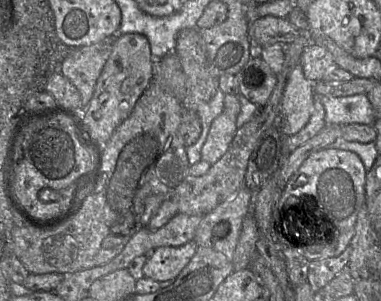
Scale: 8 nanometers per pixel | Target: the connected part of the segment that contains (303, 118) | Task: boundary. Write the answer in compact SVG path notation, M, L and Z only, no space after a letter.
M300 64L290 73L283 91L281 119L277 126L284 135L293 135L308 123L314 107L313 84L304 76Z

